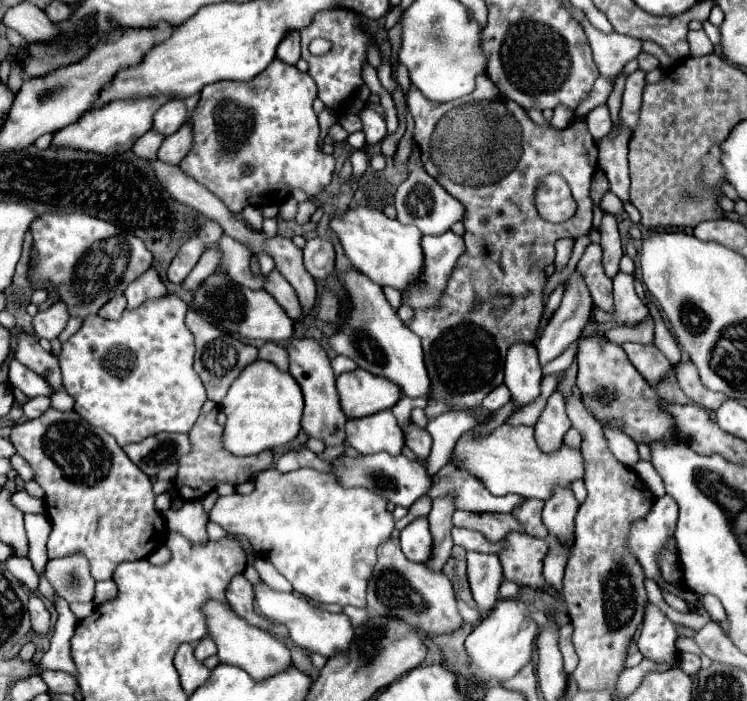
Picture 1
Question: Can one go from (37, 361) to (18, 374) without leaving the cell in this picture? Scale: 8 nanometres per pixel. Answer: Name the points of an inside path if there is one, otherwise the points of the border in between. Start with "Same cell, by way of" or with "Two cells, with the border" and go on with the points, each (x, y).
Two cells, with the border (12, 357), (19, 360), (21, 364), (27, 365), (29, 370), (36, 372), (36, 375), (42, 376), (47, 380), (52, 392)

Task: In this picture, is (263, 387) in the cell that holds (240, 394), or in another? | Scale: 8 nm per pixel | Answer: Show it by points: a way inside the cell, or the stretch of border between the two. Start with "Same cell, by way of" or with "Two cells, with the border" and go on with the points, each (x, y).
Same cell, by way of (250, 387)

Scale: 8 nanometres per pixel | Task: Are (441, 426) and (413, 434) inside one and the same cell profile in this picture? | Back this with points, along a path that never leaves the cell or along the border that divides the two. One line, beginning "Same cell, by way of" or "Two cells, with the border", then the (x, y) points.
Two cells, with the border (423, 462), (426, 461), (432, 450), (432, 436), (429, 434), (429, 432), (427, 432), (426, 429)

